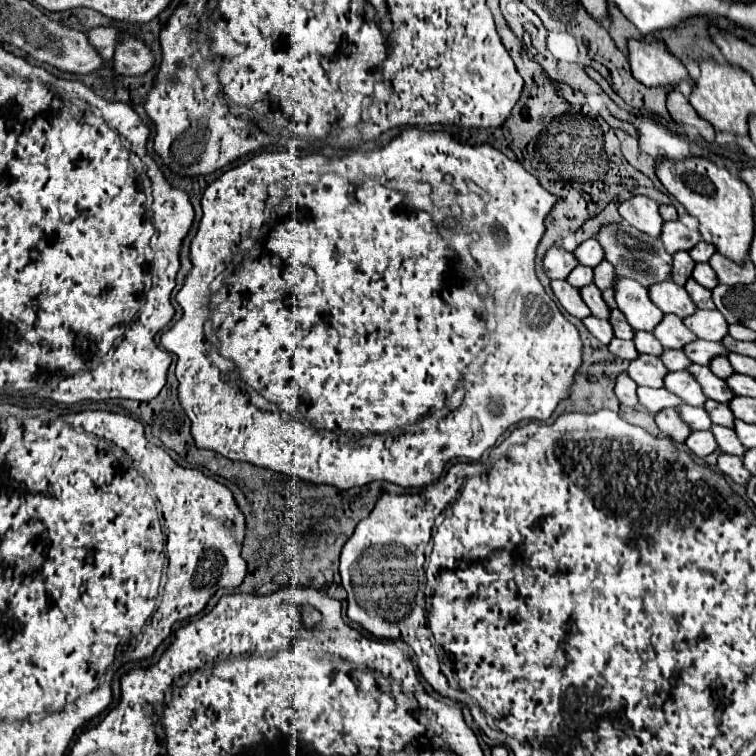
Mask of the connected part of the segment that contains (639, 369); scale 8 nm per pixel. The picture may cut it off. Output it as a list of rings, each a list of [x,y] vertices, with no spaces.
[[[639,355],[639,359],[629,363],[627,373],[631,375],[631,379],[637,385],[645,385],[645,387],[663,387],[663,379],[669,373],[667,367],[663,365],[663,361],[659,357],[651,357],[651,355]]]

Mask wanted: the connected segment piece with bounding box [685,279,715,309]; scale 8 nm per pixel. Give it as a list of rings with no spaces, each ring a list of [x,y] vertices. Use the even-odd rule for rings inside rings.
[[[689,279],[685,285],[687,293],[691,295],[691,299],[695,301],[695,305],[699,309],[715,309],[715,303],[711,301],[711,291],[707,291],[705,287],[701,287],[695,279]]]

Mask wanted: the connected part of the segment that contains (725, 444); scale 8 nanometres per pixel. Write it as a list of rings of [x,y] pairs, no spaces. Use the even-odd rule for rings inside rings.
[[[713,425],[711,431],[713,431],[713,435],[715,435],[717,443],[719,443],[719,449],[723,449],[723,451],[729,453],[729,455],[737,455],[737,457],[743,457],[743,455],[745,455],[747,449],[739,443],[737,433],[735,433],[733,429],[721,427],[721,425]]]

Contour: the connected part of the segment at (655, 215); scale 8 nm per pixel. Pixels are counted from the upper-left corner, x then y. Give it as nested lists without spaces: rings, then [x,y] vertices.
[[[643,195],[631,197],[629,201],[619,205],[619,213],[635,229],[639,229],[651,237],[661,235],[665,221],[659,215],[659,205],[655,201],[651,201],[649,197],[643,197]]]

